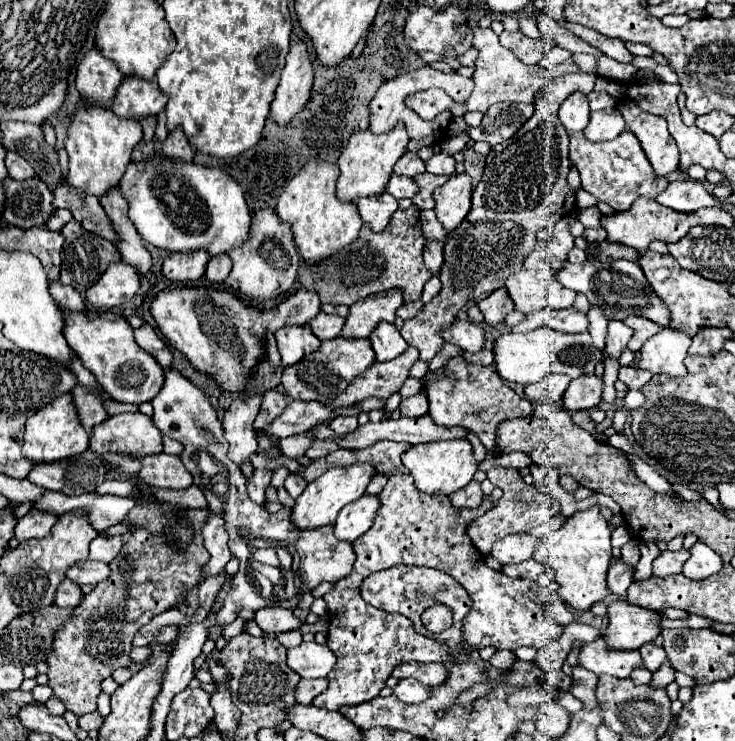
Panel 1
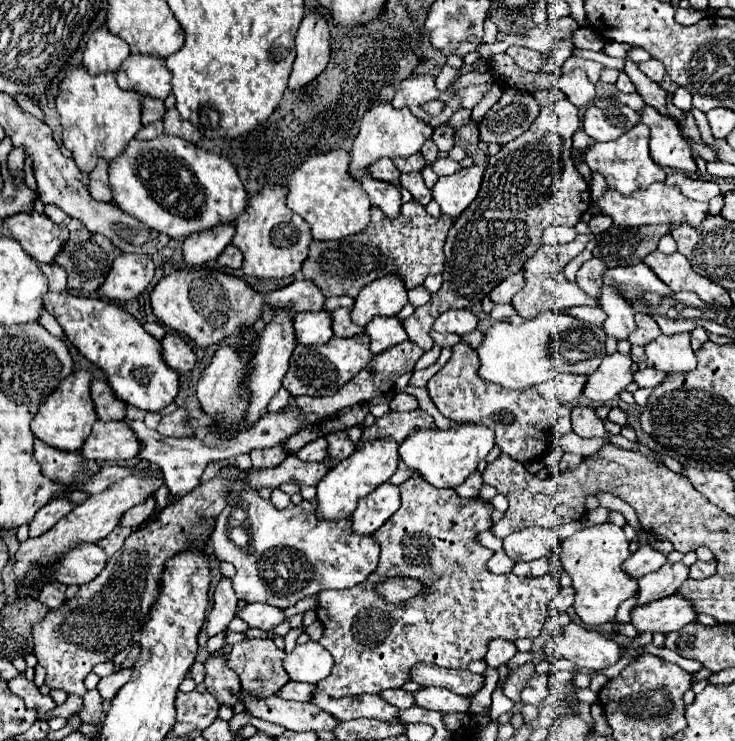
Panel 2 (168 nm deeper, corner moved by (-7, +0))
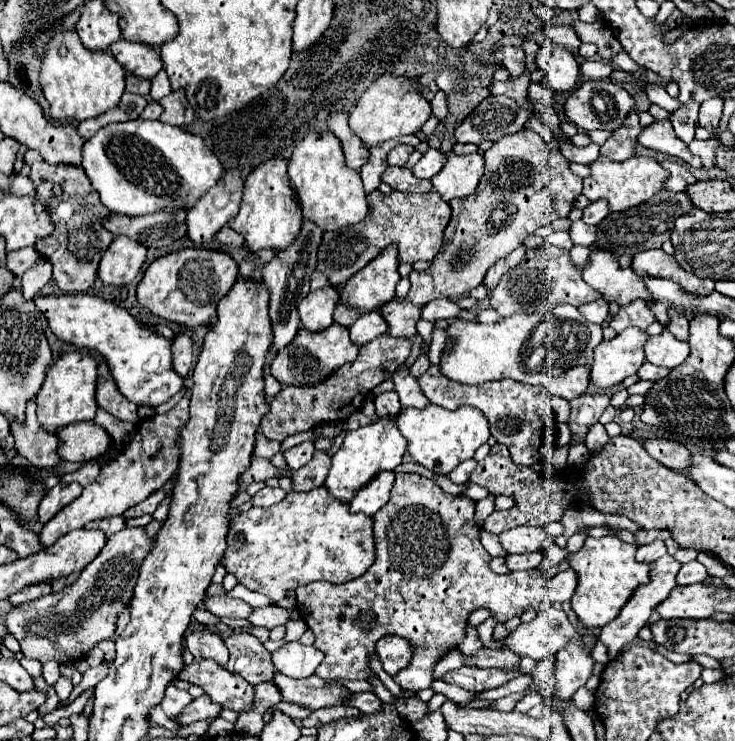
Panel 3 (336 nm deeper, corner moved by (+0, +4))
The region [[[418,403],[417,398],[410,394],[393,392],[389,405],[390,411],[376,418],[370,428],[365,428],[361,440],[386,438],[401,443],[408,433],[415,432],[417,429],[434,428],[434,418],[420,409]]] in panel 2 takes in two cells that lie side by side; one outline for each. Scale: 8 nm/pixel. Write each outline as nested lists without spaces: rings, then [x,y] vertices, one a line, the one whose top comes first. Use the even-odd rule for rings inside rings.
[[[394,393],[393,397],[390,399],[390,411],[397,412],[407,412],[418,408],[419,402],[417,402],[417,398],[410,394],[405,393]]]
[[[419,407],[407,412],[388,411],[382,417],[376,418],[370,428],[363,430],[361,440],[386,438],[401,443],[408,433],[434,427],[434,418]]]

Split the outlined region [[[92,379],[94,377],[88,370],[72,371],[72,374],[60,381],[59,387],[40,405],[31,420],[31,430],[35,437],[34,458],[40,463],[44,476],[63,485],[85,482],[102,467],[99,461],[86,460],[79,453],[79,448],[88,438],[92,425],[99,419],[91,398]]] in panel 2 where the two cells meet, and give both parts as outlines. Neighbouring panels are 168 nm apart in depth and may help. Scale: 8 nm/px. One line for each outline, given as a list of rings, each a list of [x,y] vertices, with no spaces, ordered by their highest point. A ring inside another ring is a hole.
[[[80,369],[72,371],[72,374],[60,381],[59,387],[53,390],[46,401],[40,405],[38,412],[31,420],[31,430],[35,438],[53,448],[68,452],[79,451],[88,438],[92,425],[99,419],[91,398],[92,379],[94,377],[90,371]]]
[[[35,438],[33,455],[40,463],[44,476],[63,485],[85,482],[102,467],[99,461],[86,460],[79,451],[53,448],[38,438]]]

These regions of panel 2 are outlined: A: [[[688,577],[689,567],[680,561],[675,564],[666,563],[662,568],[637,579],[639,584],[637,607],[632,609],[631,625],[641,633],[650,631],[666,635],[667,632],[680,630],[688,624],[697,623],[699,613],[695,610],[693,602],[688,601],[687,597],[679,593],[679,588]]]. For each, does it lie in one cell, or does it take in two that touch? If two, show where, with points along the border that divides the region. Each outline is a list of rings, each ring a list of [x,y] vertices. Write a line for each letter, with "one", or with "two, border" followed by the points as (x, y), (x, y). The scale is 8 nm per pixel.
A: two, border (678, 593), (655, 599), (637, 607)

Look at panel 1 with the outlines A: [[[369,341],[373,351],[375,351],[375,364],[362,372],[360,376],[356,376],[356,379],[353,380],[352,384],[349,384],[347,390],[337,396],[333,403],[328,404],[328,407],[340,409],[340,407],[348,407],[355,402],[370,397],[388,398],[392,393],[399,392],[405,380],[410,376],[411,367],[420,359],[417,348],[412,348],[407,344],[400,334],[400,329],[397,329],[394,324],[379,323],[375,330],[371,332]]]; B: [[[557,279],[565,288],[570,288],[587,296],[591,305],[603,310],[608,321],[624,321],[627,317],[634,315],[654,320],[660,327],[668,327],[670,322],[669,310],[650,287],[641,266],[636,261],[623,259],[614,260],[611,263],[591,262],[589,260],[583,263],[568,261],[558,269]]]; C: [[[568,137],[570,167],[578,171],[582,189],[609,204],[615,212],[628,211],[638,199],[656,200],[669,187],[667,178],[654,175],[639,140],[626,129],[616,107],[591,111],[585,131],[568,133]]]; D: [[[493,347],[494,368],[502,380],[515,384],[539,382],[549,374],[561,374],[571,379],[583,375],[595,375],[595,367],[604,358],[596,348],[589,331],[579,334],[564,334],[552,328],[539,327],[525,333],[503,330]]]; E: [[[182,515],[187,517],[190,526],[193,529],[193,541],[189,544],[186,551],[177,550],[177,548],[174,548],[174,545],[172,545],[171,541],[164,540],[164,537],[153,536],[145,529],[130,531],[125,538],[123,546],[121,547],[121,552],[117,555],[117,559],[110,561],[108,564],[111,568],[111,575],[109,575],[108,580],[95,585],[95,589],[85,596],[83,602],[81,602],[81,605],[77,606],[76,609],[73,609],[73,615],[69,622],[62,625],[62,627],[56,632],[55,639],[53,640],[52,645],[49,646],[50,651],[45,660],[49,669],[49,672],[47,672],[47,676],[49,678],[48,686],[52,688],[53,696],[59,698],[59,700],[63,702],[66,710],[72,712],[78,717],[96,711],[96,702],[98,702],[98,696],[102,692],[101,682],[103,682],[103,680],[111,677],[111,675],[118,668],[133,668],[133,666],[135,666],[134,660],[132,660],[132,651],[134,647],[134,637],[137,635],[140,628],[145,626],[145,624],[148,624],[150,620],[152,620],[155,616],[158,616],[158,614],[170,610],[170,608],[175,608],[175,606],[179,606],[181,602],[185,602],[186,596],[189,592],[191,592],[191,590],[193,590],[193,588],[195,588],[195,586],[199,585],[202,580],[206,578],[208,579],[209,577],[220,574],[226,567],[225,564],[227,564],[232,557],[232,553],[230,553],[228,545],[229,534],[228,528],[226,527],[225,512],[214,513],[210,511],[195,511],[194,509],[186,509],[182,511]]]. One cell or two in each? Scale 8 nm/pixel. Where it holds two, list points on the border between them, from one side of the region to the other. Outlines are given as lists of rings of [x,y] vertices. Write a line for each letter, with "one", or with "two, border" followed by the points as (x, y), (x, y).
A: two, border (409, 347), (392, 359), (376, 361)
B: one
C: two, border (625, 128), (615, 139), (604, 142), (593, 142), (582, 132)
D: one
E: two, border (209, 511), (200, 528), (202, 546), (209, 555), (208, 562), (203, 567), (204, 578)

